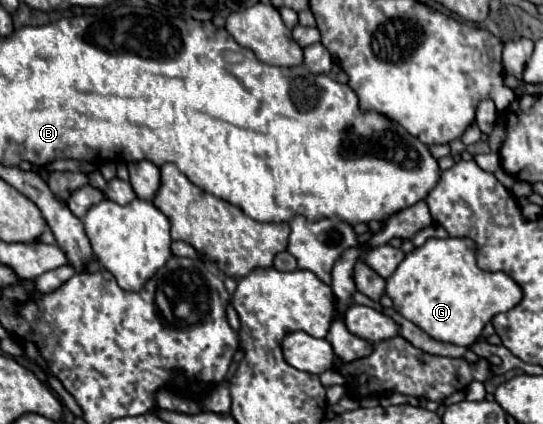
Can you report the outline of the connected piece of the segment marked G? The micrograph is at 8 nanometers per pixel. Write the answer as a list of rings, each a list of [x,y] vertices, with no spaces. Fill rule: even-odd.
[[[447,237],[447,239],[429,239],[423,247],[413,249],[387,279],[385,293],[393,299],[393,307],[399,315],[413,321],[427,335],[437,341],[469,347],[481,337],[483,327],[497,315],[505,313],[521,303],[523,289],[503,271],[483,271],[477,265],[477,245],[469,237]]]

